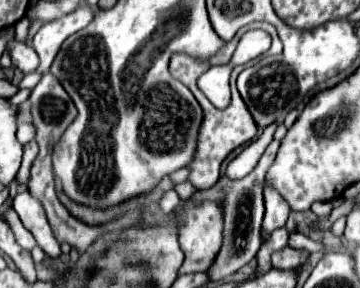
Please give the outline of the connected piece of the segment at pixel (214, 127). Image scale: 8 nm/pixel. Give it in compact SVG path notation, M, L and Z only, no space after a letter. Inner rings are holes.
M240 65L240 67L234 67L234 75L230 79L230 85L232 85L232 101L226 109L216 109L208 99L206 95L196 87L196 81L198 77L206 71L206 69L170 69L170 73L182 81L190 91L192 95L196 97L196 101L200 103L202 111L204 111L204 119L202 119L202 125L200 125L200 133L198 133L198 141L196 141L196 151L194 151L194 157L192 161L188 163L188 169L190 169L190 175L188 175L188 183L192 183L196 189L210 189L218 177L220 177L220 165L222 161L228 157L228 153L232 153L236 147L252 141L258 133L258 127L256 123L252 121L252 115L248 113L238 89L236 89L236 77L238 73L244 69L246 65Z

